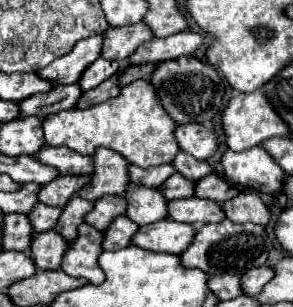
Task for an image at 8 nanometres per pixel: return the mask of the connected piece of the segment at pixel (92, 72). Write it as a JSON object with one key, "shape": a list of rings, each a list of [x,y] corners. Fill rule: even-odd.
{"shape":[[[97,59],[93,65],[89,65],[89,69],[85,69],[85,73],[81,75],[81,89],[89,91],[93,87],[97,87],[99,83],[103,83],[105,79],[109,79],[111,75],[115,75],[119,69],[119,63],[113,59]]]}

